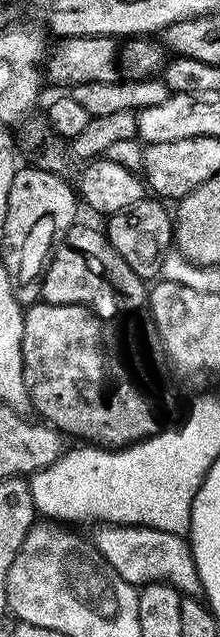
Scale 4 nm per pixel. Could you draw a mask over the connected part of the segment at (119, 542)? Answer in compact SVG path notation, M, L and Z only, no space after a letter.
M102 524L92 537L93 549L125 582L141 588L151 582L165 582L187 598L202 594L200 572L196 568L189 541L181 534L164 532L147 526L116 526Z

